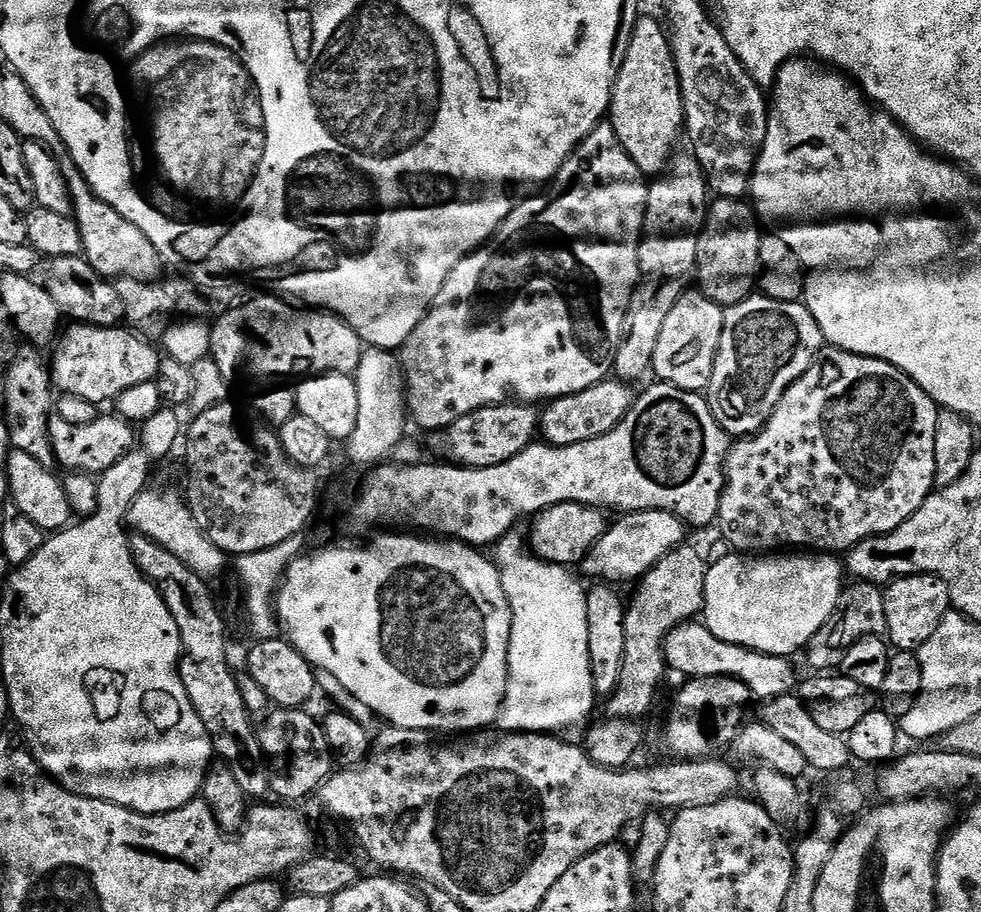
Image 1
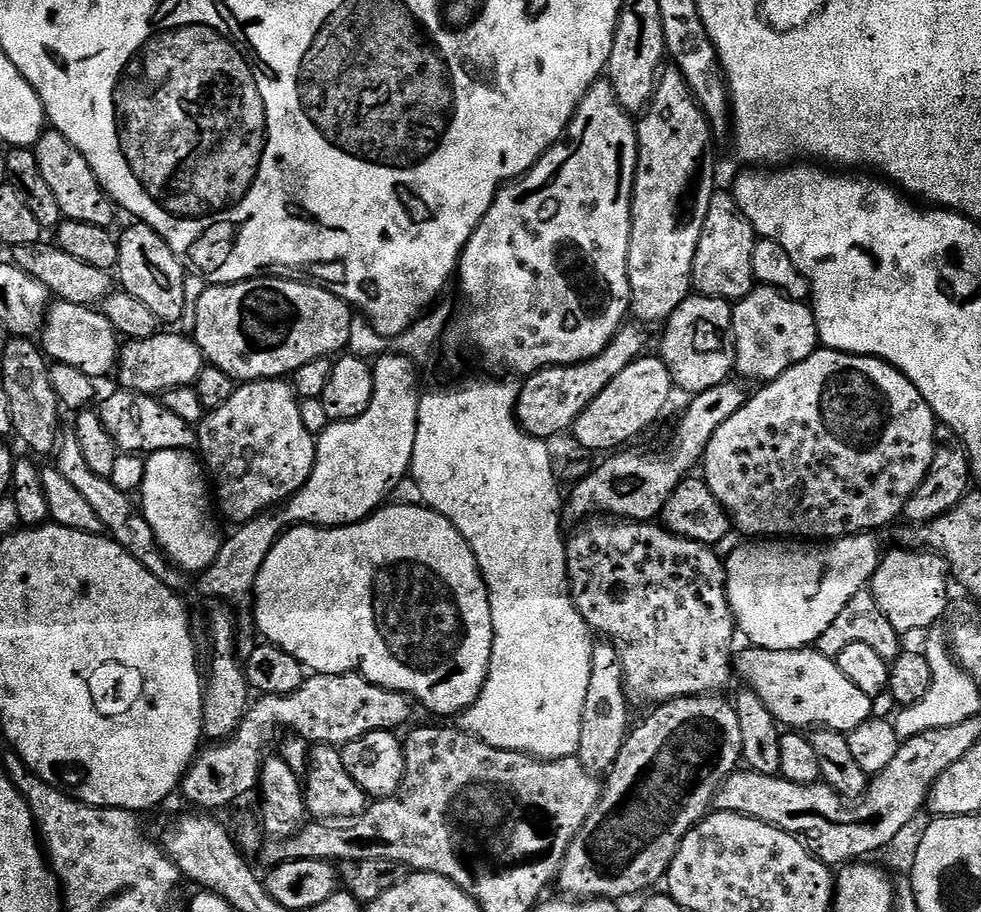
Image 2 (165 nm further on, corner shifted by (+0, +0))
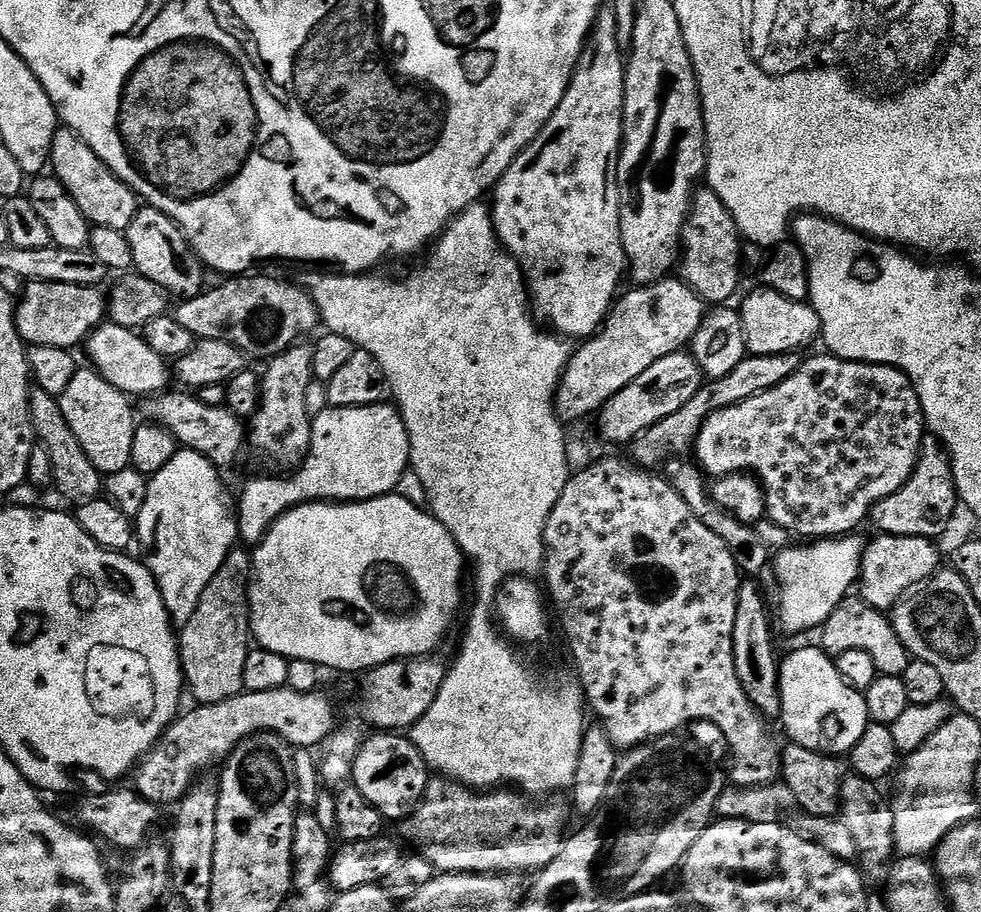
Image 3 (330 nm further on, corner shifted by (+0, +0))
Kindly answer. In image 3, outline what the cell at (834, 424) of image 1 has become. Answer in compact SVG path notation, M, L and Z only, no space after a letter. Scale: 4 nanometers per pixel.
M823 354L812 356L803 361L800 369L786 382L774 386L757 396L746 398L742 403L713 412L702 430L696 435L694 456L701 468L709 477L719 478L735 472L746 472L756 477L764 485L766 494L767 519L782 526L793 537L800 538L839 538L857 531L860 523L867 521L872 514L872 508L878 502L890 498L914 474L914 466L920 457L920 447L926 435L924 411L920 405L918 394L912 385L912 379L891 364L863 364L861 360L843 360L841 356Z

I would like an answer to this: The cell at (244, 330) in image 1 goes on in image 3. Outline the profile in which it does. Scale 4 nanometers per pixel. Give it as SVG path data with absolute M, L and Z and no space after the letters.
M244 274L239 278L228 278L222 286L208 288L198 296L185 301L178 310L175 309L176 320L182 322L190 334L202 340L221 340L230 342L235 348L241 348L249 357L264 356L271 358L282 354L293 344L303 341L307 332L312 332L321 323L320 311L312 297L303 287L291 284L288 280L275 280L272 276L256 276Z

